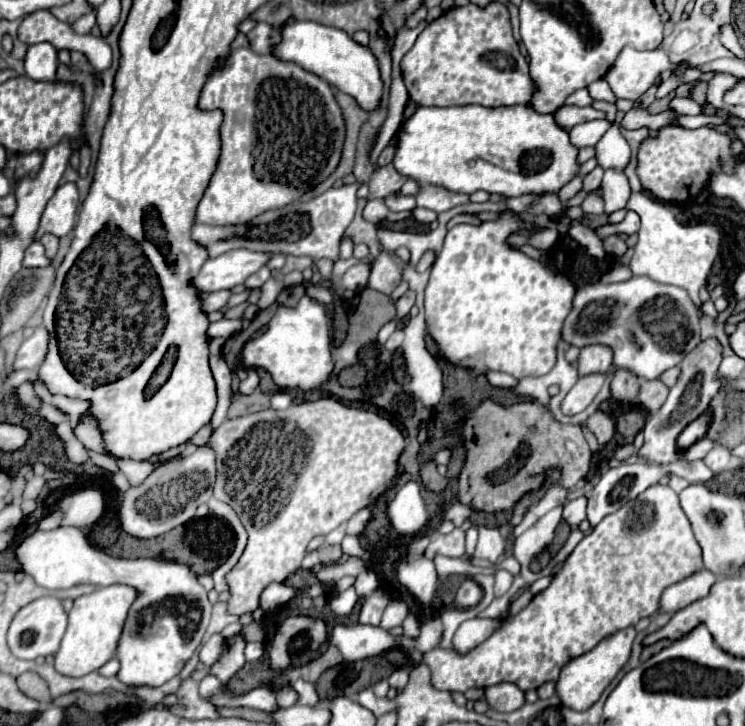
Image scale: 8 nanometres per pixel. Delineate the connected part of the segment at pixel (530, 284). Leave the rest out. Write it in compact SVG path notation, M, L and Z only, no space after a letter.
M507 210L497 222L483 222L481 226L457 224L445 238L425 290L425 316L431 338L439 344L439 350L451 364L463 368L499 370L515 378L547 374L555 364L555 346L561 338L563 320L571 310L575 286L565 274L567 256L563 252L555 252L551 256L553 264L545 266L523 252L511 250L505 238L519 226L521 220Z

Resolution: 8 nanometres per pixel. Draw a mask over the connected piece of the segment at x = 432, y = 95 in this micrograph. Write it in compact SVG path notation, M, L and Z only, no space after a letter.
M491 2L487 6L467 4L463 8L451 8L433 20L415 40L413 48L401 60L401 72L409 96L417 106L463 106L479 104L487 108L531 104L535 84L529 76L529 64L519 52L509 22L509 12L503 4Z

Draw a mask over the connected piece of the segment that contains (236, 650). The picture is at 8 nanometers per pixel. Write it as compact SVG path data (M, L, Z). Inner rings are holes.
M241 634L233 636L233 638L227 638L225 646L223 646L223 652L221 652L221 658L209 668L209 674L215 674L221 682L221 690L225 692L225 682L229 682L229 678L243 668L245 664L245 638Z

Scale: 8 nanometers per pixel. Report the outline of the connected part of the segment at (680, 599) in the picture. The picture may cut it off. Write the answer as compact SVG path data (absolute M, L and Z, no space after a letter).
M699 570L699 572L691 574L683 582L677 582L677 584L663 590L657 612L671 612L673 614L673 612L689 606L691 602L705 598L715 582L717 582L717 576L709 570Z

